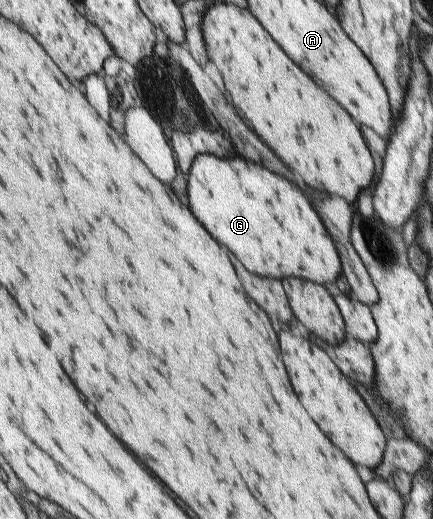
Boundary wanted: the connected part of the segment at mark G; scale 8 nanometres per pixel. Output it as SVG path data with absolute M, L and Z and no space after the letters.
M197 155L186 179L189 208L197 212L197 220L201 220L201 224L205 224L205 228L209 228L209 232L213 232L213 236L217 236L217 240L221 240L221 244L225 244L251 274L278 281L292 277L323 286L336 282L343 274L339 254L321 224L321 218L303 192L291 182L239 155L229 158Z

